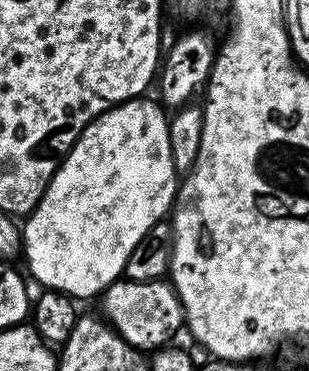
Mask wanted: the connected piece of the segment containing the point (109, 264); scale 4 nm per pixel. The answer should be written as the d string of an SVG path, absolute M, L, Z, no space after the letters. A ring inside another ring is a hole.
M147 96L131 97L113 105L83 128L77 143L53 173L51 185L46 187L46 195L49 194L56 203L52 205L47 198L38 201L28 213L25 224L22 223L22 255L34 280L42 282L42 287L59 290L77 300L100 290L108 291L124 275L131 252L154 233L153 225L168 212L177 194L179 173L173 160L170 121L156 101L153 103L143 97Z

